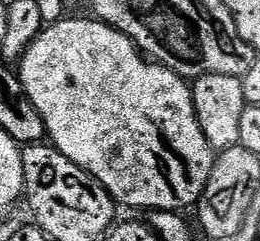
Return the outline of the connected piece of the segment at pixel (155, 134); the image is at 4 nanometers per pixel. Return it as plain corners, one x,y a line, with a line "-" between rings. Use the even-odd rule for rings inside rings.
63,17
60,22
49,23
42,33
36,36
36,40
22,53
20,65
16,73
22,79
22,87
28,96
28,100
40,112
40,120
44,120
49,141
61,154
68,156
72,164
76,164
84,172
88,172
99,182
104,189
114,197
119,207
135,206
141,212
151,210
176,210
186,212
186,209
197,207
198,200
202,196
202,189
206,186
206,177
214,166
216,152
208,144
204,132
198,123
198,117
194,112
194,96
187,79
182,78
174,71
153,60
147,60
142,51
134,45
132,39
124,36
119,30
113,30
107,22
95,20
93,17
70,18

